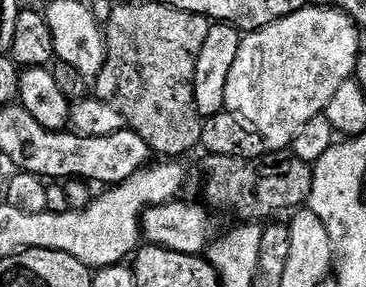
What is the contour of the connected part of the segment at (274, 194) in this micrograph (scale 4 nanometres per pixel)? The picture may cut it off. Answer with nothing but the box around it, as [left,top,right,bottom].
[204,152,312,220]

